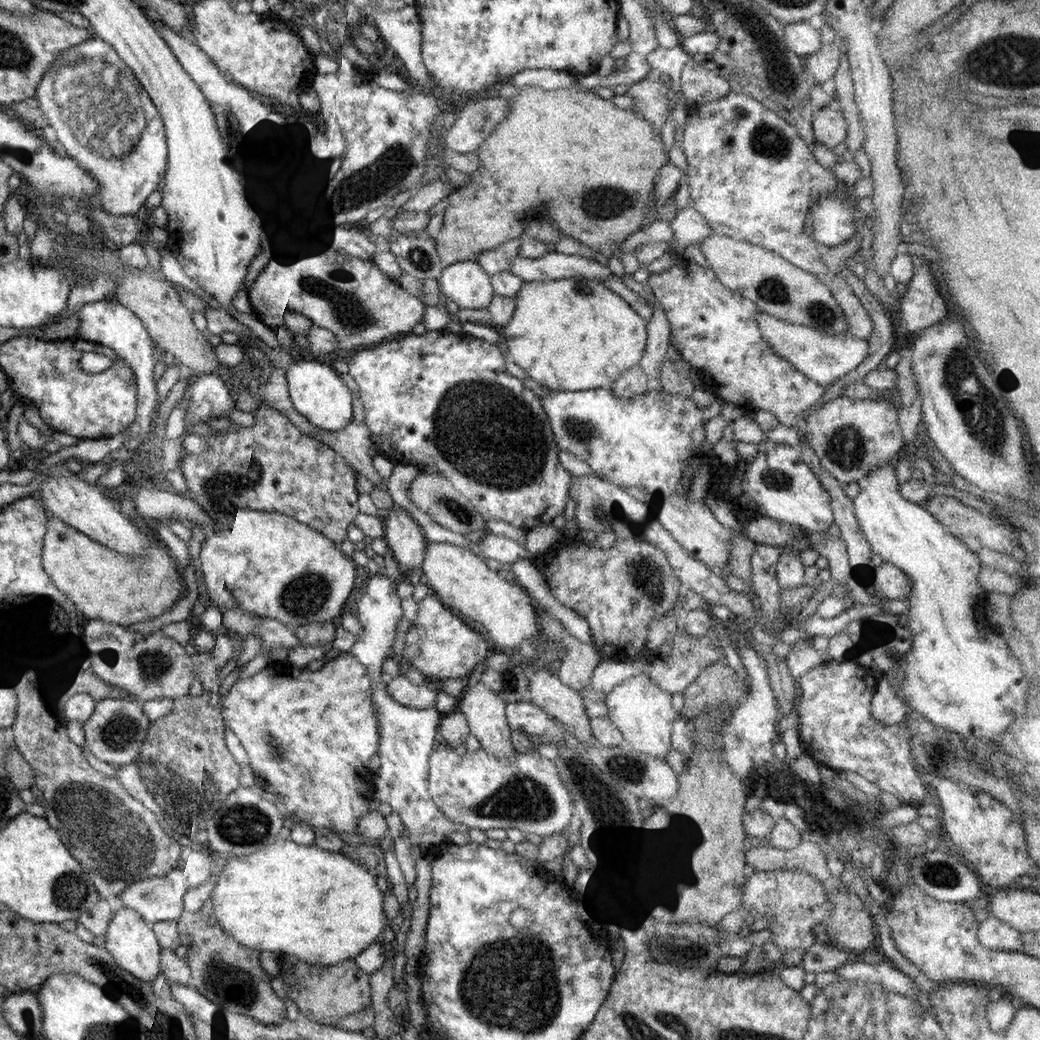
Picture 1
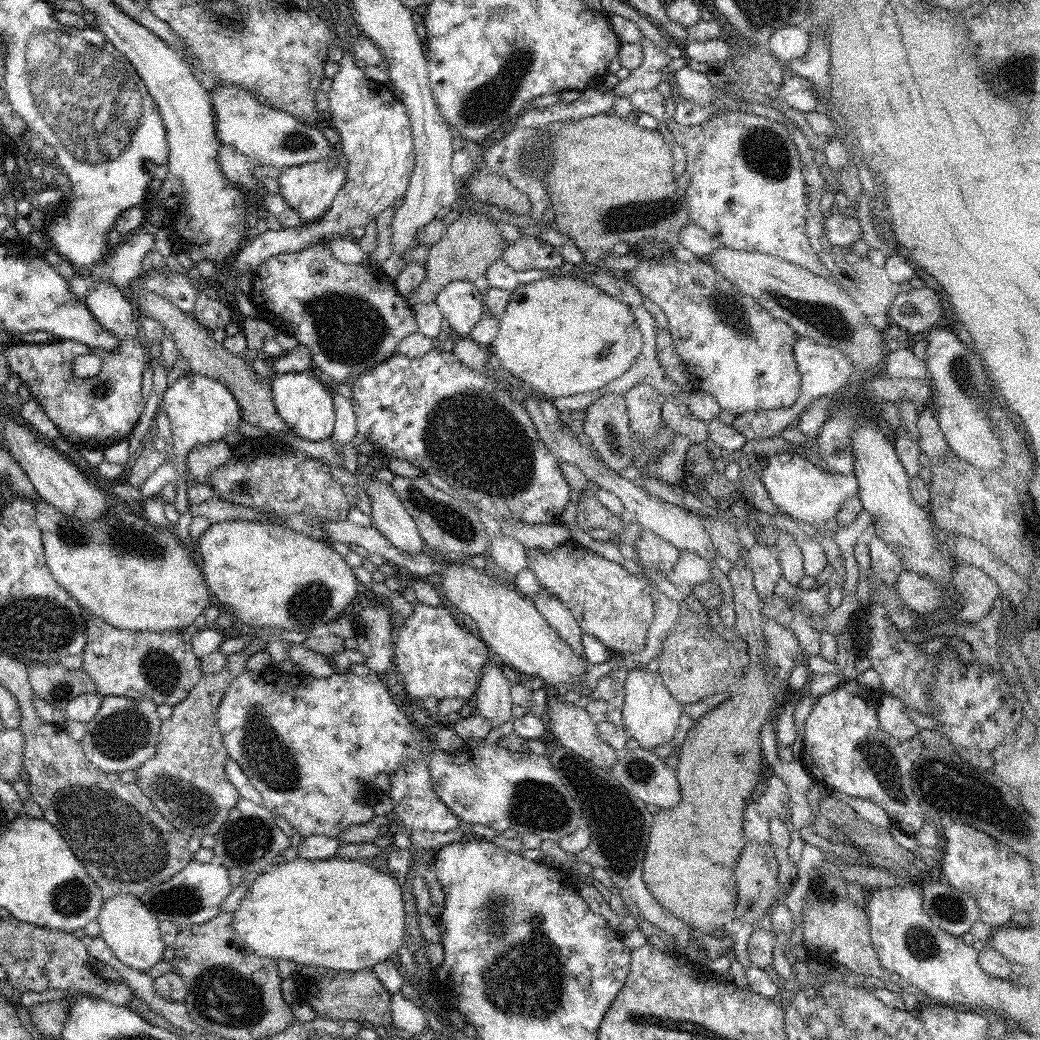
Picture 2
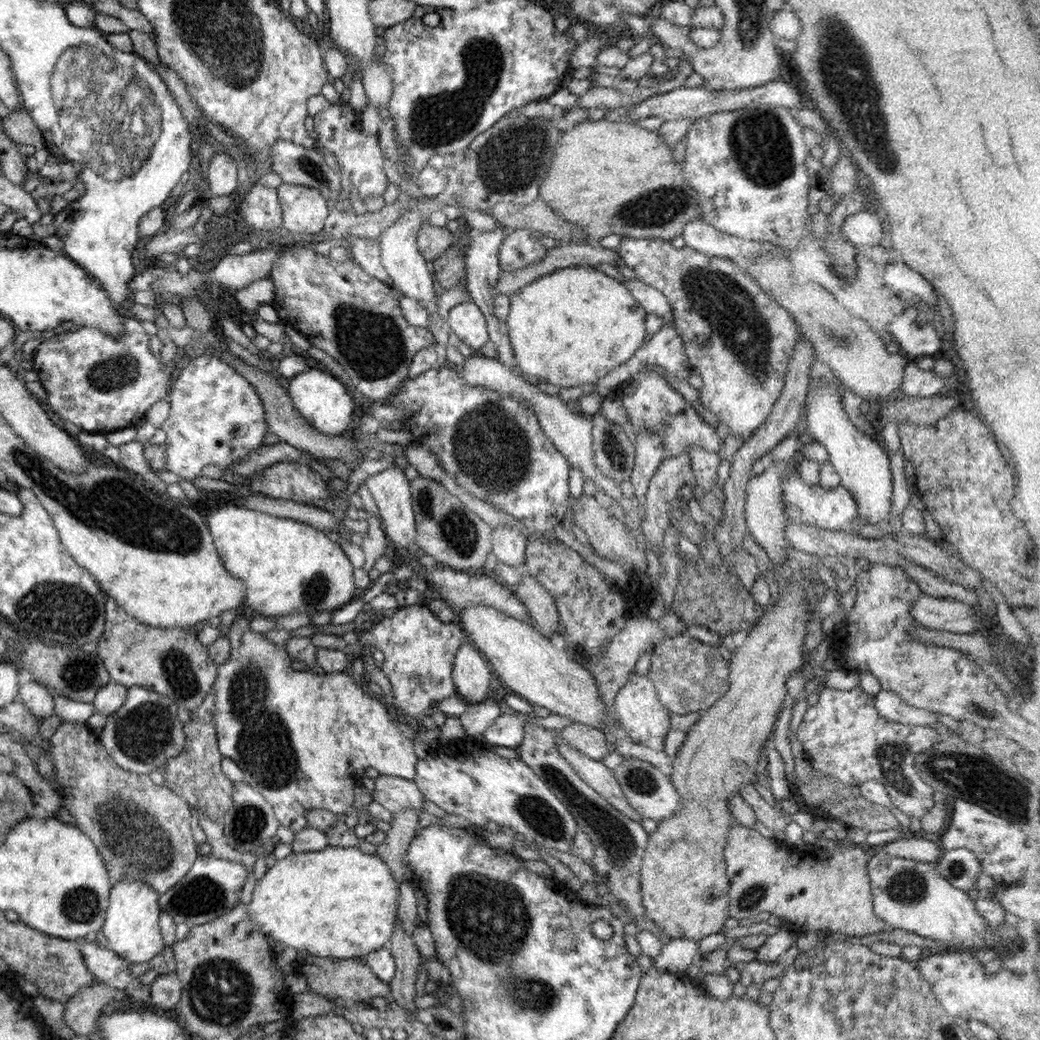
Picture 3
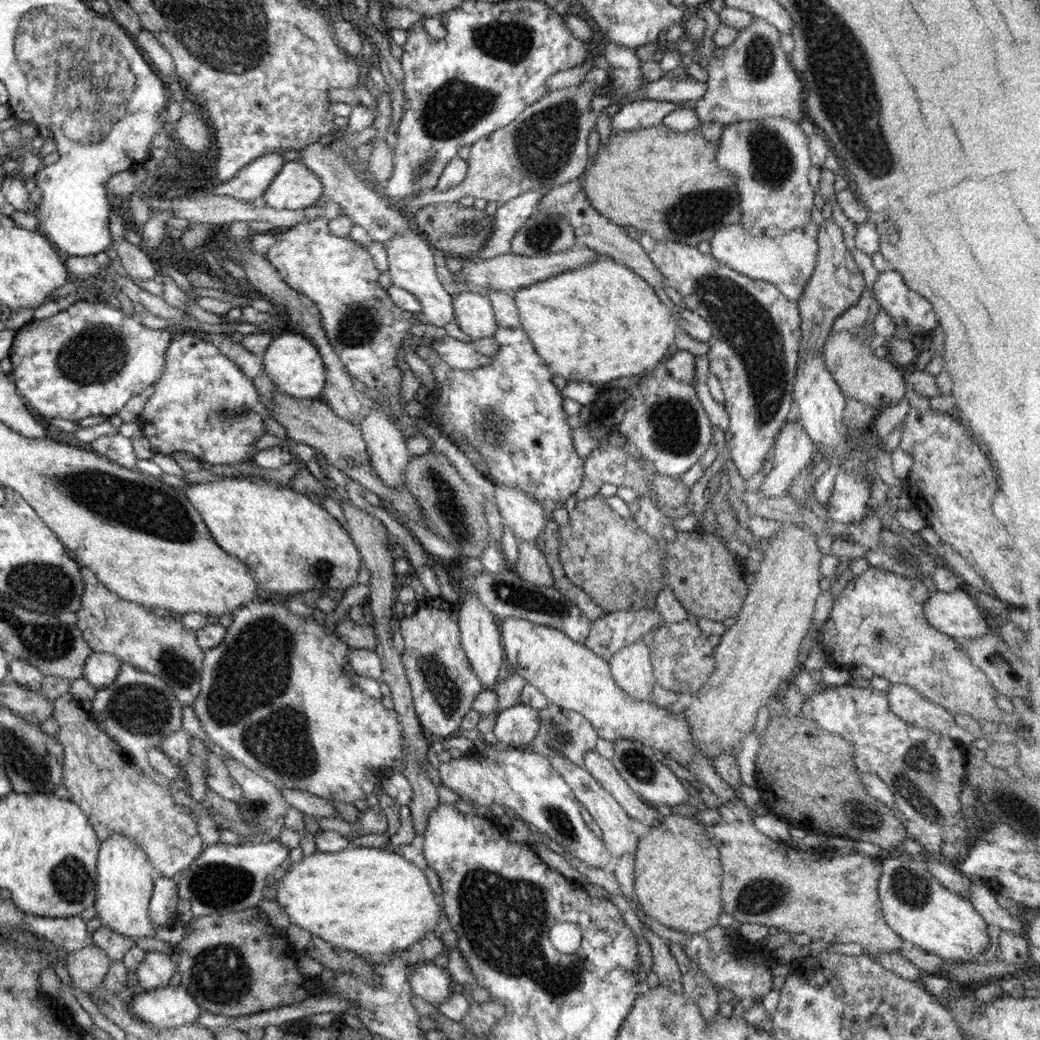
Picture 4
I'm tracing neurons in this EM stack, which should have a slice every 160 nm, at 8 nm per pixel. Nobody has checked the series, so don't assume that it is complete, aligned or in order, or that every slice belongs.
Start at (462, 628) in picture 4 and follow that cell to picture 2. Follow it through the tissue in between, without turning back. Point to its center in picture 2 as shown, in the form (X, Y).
(492, 700)

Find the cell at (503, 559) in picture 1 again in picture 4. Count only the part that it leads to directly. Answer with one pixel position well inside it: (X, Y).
(520, 512)

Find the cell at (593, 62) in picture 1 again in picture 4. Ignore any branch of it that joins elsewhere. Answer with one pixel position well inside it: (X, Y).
(494, 63)

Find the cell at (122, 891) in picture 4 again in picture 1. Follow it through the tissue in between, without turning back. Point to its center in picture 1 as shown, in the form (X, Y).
(136, 948)

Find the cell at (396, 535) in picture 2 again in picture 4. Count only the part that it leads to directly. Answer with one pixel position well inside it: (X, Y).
(385, 441)

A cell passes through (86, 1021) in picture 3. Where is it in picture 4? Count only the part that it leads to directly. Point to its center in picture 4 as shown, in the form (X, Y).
(87, 968)

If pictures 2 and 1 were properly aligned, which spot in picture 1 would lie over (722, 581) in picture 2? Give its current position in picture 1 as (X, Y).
(718, 566)

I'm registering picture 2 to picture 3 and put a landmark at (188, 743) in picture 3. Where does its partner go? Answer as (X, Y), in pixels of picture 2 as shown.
(181, 749)

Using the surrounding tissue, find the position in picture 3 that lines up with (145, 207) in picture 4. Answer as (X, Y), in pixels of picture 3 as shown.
(169, 232)

